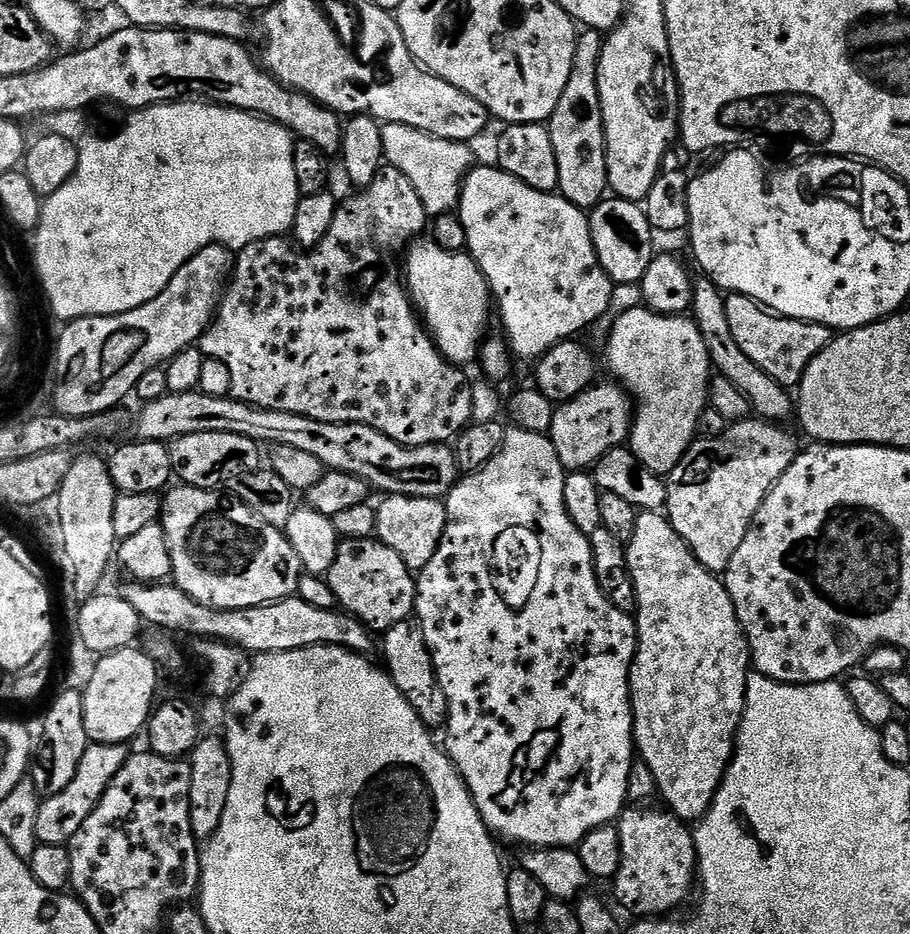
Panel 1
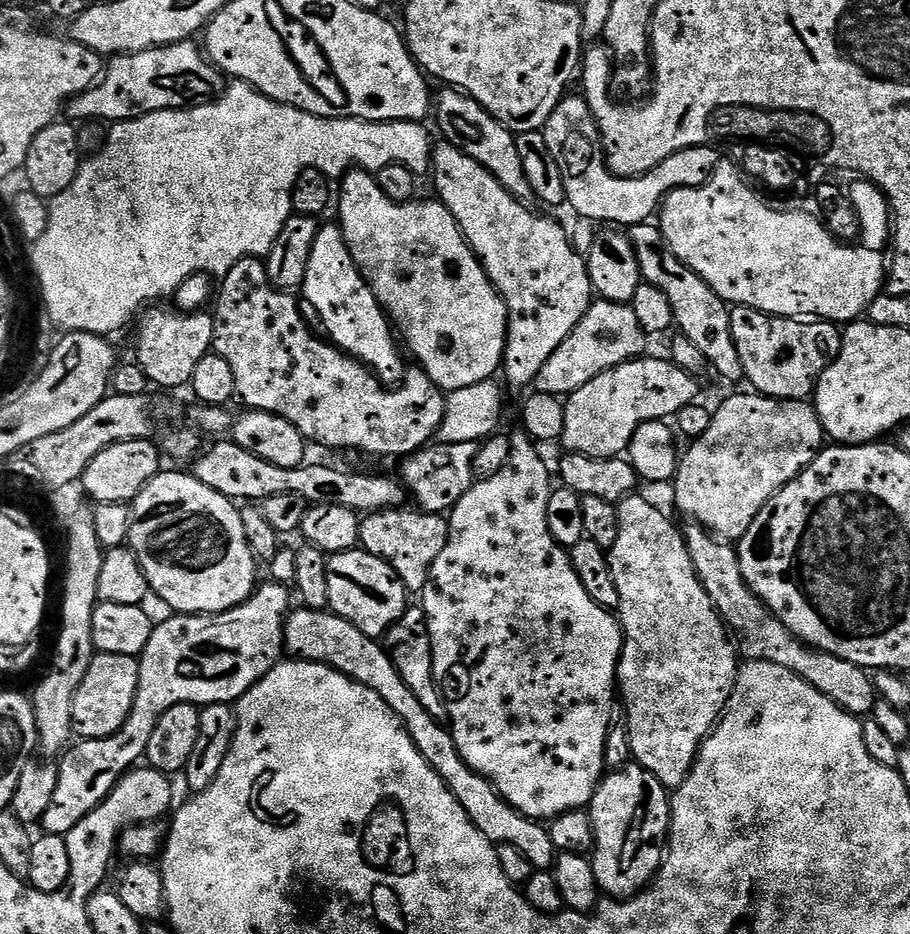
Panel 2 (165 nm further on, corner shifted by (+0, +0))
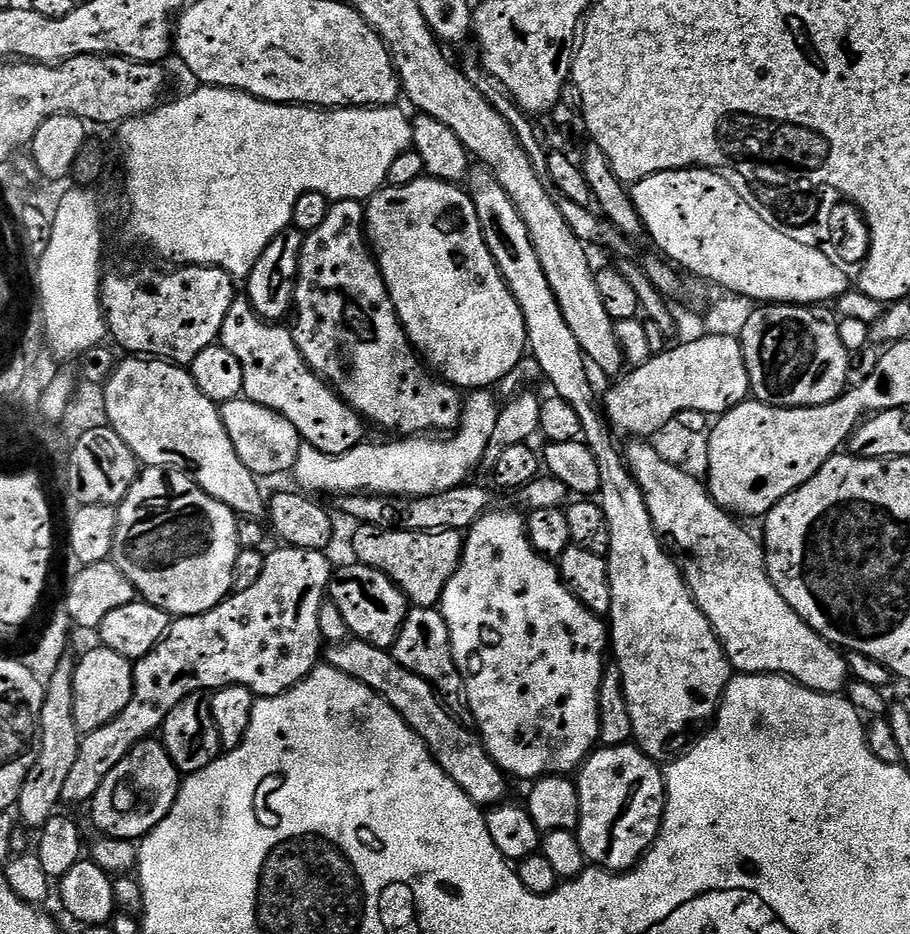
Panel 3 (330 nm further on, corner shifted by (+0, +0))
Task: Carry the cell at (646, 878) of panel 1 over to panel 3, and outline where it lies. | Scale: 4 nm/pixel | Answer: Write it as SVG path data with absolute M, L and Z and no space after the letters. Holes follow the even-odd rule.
M635 743L609 748L600 746L580 765L575 782L580 799L580 824L575 834L580 840L585 861L606 872L631 872L656 843L656 836L664 821L664 800L668 796L668 789L664 787L661 765L650 759Z

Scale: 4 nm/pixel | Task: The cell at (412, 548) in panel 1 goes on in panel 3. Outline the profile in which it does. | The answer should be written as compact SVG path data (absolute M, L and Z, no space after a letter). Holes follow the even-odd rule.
M369 524L359 525L352 536L352 552L357 561L390 578L404 591L409 605L434 608L446 590L446 582L454 578L464 553L463 531L444 528L440 532L403 532L386 530Z

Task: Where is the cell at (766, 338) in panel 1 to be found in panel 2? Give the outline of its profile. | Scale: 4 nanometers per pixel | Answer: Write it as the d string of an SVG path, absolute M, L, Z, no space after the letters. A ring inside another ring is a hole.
M736 306L732 313L732 337L738 350L738 358L742 358L744 375L747 383L752 383L761 396L772 396L776 400L808 400L815 393L816 383L822 378L825 370L833 367L840 354L842 332L835 323L813 319L809 322L804 318L791 316L769 316L756 308Z

